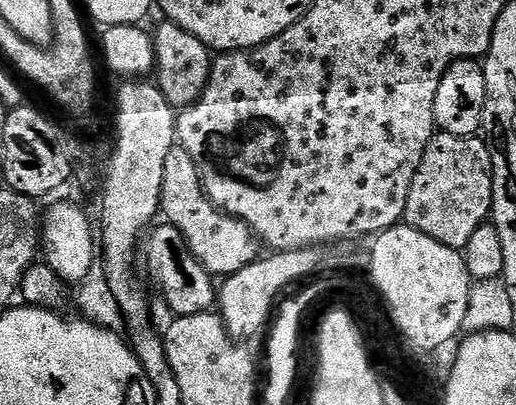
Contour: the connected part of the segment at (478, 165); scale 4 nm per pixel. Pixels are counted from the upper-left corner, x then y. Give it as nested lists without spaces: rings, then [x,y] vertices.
[[[435,132],[408,191],[405,224],[445,247],[462,251],[476,227],[491,220],[493,207],[494,168],[489,144],[478,135],[461,137]]]

